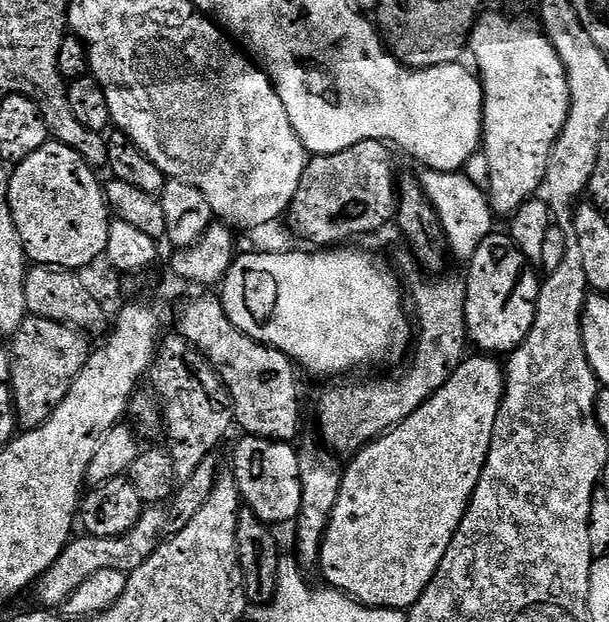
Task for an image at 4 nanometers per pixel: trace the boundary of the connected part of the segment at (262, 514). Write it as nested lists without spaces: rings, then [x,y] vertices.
[[[243,434],[234,447],[234,468],[232,474],[242,502],[254,512],[256,518],[267,525],[274,523],[293,524],[300,513],[300,461],[298,447],[293,442],[281,443]]]

